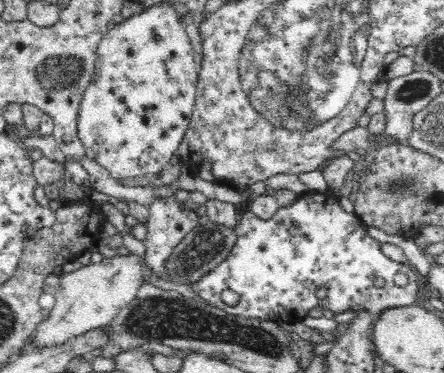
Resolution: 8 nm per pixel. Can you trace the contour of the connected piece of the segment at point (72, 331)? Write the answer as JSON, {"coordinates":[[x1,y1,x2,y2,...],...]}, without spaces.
{"coordinates":[[129,252,112,258,104,257,99,263,82,265,70,273,61,273,58,287,51,291,56,299,51,316,47,321,43,320,34,332,36,338,30,341,38,345,56,346,109,327,114,318,137,298,138,291,147,282,142,270,144,265,142,256]]}

